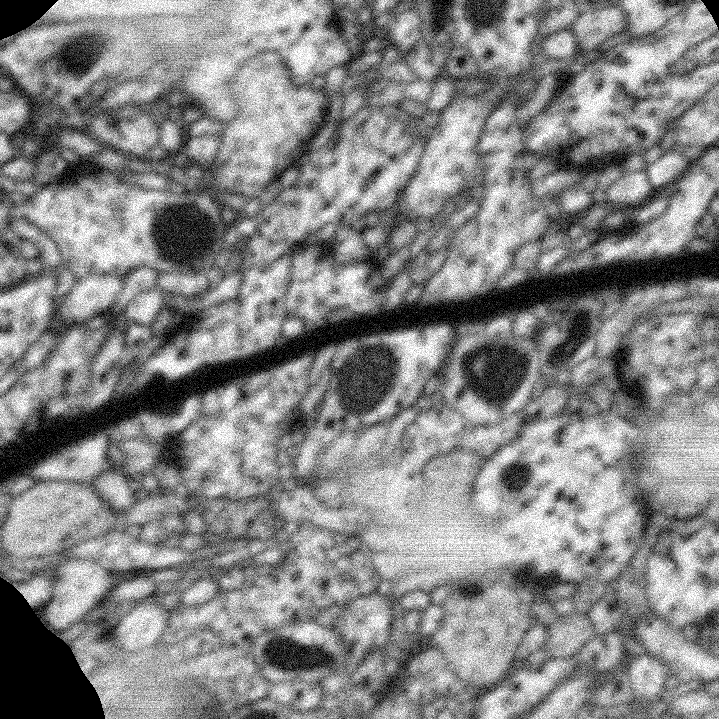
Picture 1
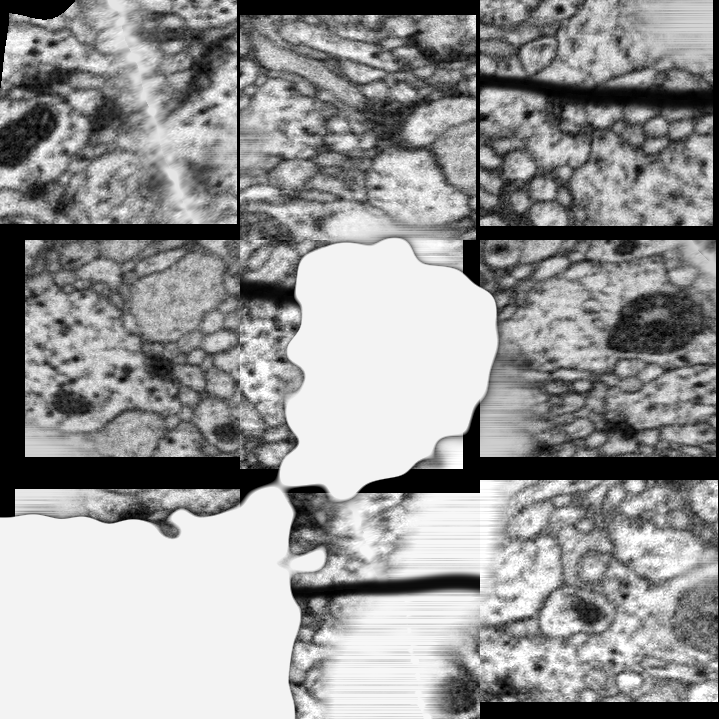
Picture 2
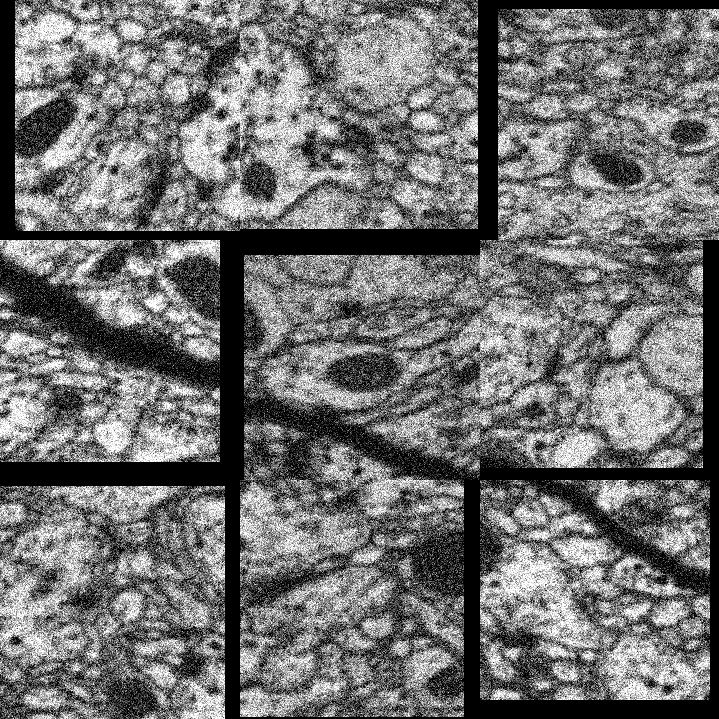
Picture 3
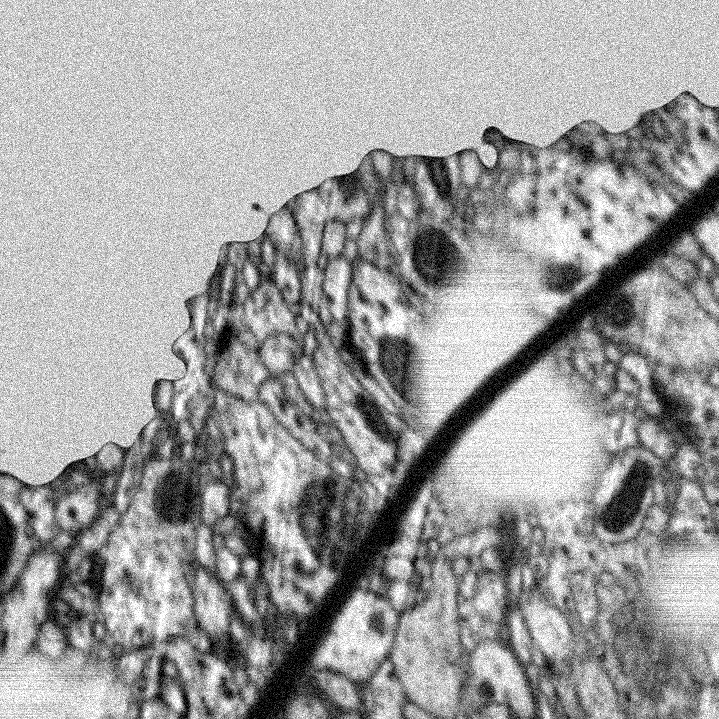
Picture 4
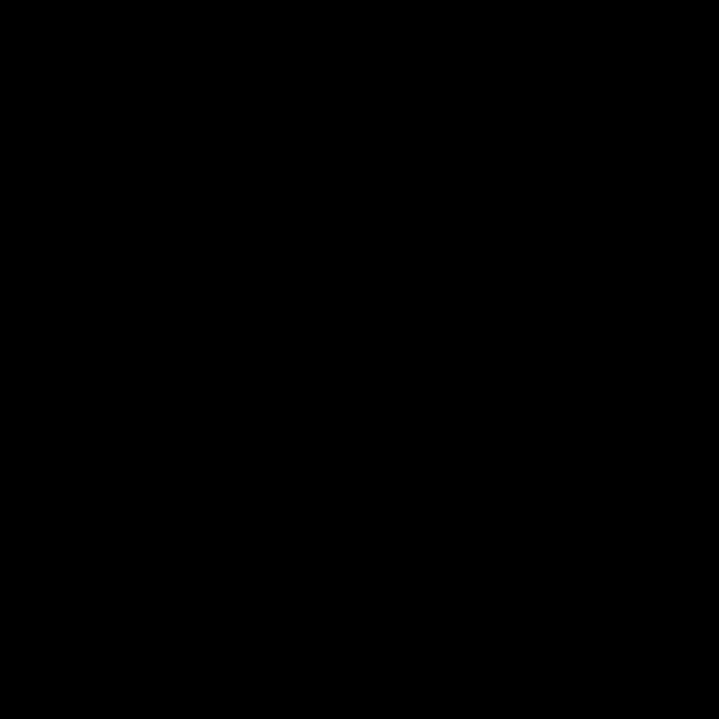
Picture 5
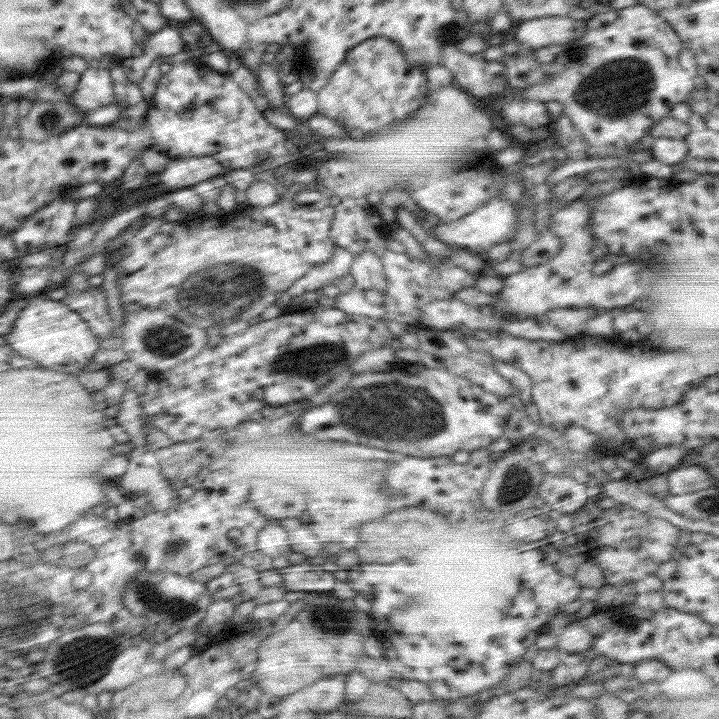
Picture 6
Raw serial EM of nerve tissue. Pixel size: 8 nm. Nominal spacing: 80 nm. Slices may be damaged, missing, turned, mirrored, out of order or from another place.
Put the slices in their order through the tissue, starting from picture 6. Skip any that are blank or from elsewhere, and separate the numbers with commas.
6, 4, 1, 3, 2

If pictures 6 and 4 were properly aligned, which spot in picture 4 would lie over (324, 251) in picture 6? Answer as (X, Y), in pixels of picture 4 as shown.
(265, 410)

